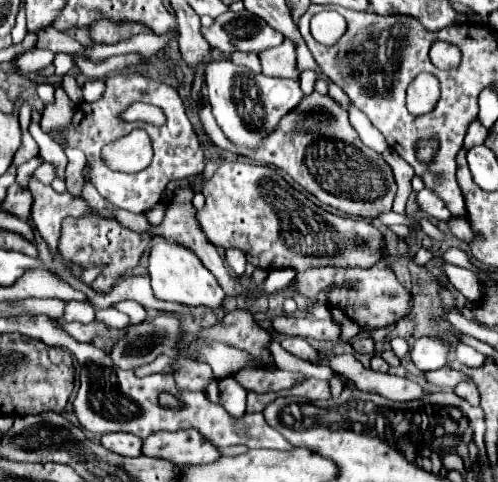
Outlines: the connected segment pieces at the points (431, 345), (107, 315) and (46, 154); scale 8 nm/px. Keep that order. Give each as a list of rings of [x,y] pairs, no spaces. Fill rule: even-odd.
[[[421,337],[409,351],[413,365],[421,371],[435,371],[447,365],[449,343],[433,337]]]
[[[115,309],[100,310],[96,312],[95,318],[102,323],[105,323],[108,327],[113,328],[125,328],[130,325],[129,317]]]
[[[30,121],[28,131],[39,146],[39,155],[45,162],[50,162],[56,167],[56,177],[65,179],[65,168],[67,165],[67,157],[64,150],[52,138],[43,133],[40,125],[34,121]]]

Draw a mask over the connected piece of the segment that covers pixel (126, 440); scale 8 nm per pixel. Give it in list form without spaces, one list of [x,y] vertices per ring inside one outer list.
[[[105,433],[101,435],[101,445],[117,455],[139,457],[141,455],[141,439],[129,433]]]

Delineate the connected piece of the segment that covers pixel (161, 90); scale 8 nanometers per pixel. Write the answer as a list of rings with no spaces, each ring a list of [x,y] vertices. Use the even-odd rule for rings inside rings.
[[[125,71],[125,73],[115,73],[115,75],[107,77],[105,93],[101,95],[101,99],[95,103],[81,103],[73,115],[71,125],[67,125],[61,133],[65,135],[65,141],[69,147],[81,149],[85,153],[87,167],[89,167],[89,181],[93,181],[99,195],[105,201],[109,201],[113,207],[125,209],[131,213],[147,213],[161,201],[169,181],[175,181],[175,179],[187,177],[187,175],[197,175],[197,173],[203,173],[203,169],[205,169],[203,147],[197,139],[197,133],[193,131],[189,117],[185,115],[185,105],[179,97],[177,89],[173,89],[165,83],[153,81],[147,75],[137,73],[137,71]],[[135,101],[143,101],[143,103],[161,107],[167,121],[161,127],[143,125],[143,129],[149,133],[151,143],[153,143],[153,161],[141,173],[127,175],[127,173],[109,169],[101,159],[101,149],[105,145],[125,137],[127,133],[131,133],[131,127],[135,129],[137,123],[131,125],[121,119],[121,113]]]

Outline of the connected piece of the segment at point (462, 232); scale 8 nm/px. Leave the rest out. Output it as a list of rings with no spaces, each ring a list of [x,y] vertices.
[[[449,217],[449,219],[447,219],[447,225],[449,225],[451,233],[453,233],[459,241],[463,241],[463,243],[467,243],[467,245],[473,243],[473,239],[475,239],[475,231],[471,229],[471,225],[469,225],[465,219]]]

